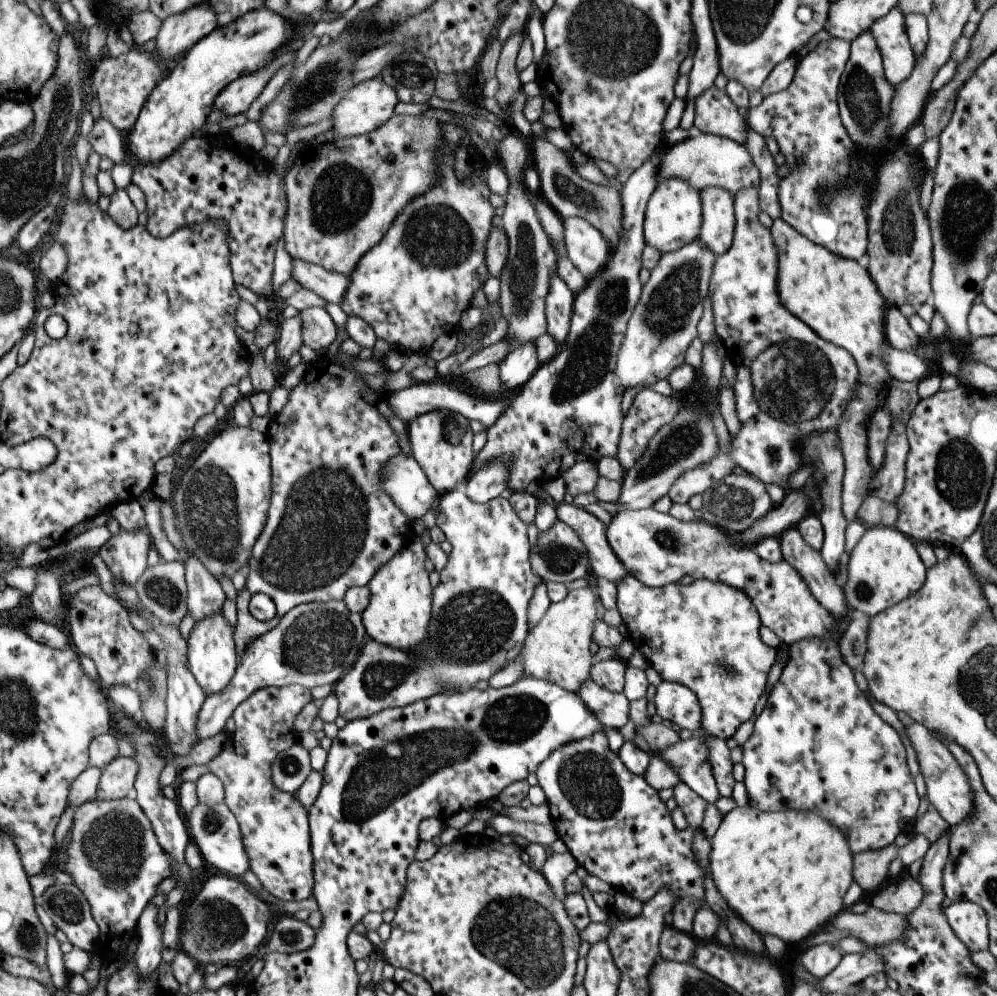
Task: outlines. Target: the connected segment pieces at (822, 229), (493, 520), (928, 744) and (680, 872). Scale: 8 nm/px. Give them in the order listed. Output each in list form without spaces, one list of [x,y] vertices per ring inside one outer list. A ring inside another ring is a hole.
[[[833,37],[819,41],[805,56],[797,59],[789,86],[764,97],[757,106],[748,107],[745,121],[749,129],[763,138],[775,140],[789,170],[776,186],[779,218],[829,252],[863,262],[868,243],[865,184],[869,180],[873,184],[875,172],[869,168],[869,163],[874,162],[849,138],[838,113],[838,82],[849,53],[847,41]]]
[[[455,491],[438,496],[436,525],[451,545],[446,554],[439,582],[432,588],[430,622],[426,637],[414,651],[402,651],[367,638],[358,660],[334,684],[338,715],[346,721],[367,718],[383,709],[402,707],[439,693],[471,688],[479,680],[488,680],[517,658],[528,633],[526,608],[533,589],[542,582],[528,563],[527,525],[519,520],[507,499],[495,497],[485,504],[472,503],[465,493]]]
[[[913,721],[904,726],[904,732],[915,752],[920,775],[924,782],[926,799],[930,806],[937,811],[949,827],[960,823],[966,819],[967,815],[970,815],[971,811],[974,811],[974,794],[971,792],[963,769],[951,756],[947,747],[940,743],[937,737],[932,737],[932,732],[927,730],[926,726]]]
[[[594,732],[588,737],[572,740],[567,744],[562,744],[551,751],[545,760],[535,769],[535,776],[537,784],[541,787],[543,794],[546,798],[546,805],[549,809],[550,823],[555,829],[557,838],[565,844],[567,852],[575,859],[577,866],[583,867],[589,875],[598,878],[600,881],[608,882],[613,888],[614,892],[623,892],[629,896],[636,898],[642,904],[646,903],[660,888],[666,888],[670,890],[676,896],[674,900],[671,914],[672,923],[671,927],[679,932],[685,933],[691,936],[692,934],[692,920],[695,912],[703,909],[704,906],[704,872],[700,869],[700,866],[696,863],[694,852],[692,851],[692,838],[694,835],[694,829],[687,826],[681,830],[678,830],[671,823],[670,812],[665,807],[665,803],[659,799],[657,791],[651,788],[641,775],[631,774],[620,761],[618,753],[613,753],[607,745],[607,738],[604,735],[605,732]]]

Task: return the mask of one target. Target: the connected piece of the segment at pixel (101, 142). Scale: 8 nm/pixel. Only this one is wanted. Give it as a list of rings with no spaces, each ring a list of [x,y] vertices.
[[[97,118],[93,122],[93,128],[87,134],[86,140],[92,151],[109,158],[112,164],[127,162],[124,134],[113,128],[105,118]]]

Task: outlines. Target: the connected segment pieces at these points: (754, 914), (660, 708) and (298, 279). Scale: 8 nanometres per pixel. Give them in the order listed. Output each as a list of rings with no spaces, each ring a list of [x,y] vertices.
[[[751,806],[735,807],[722,816],[721,822],[711,837],[710,851],[708,854],[708,869],[710,877],[717,889],[717,892],[723,897],[727,908],[739,917],[750,929],[753,929],[759,936],[777,936],[783,940],[788,947],[795,947],[806,940],[817,930],[827,927],[834,916],[843,910],[844,904],[842,898],[852,883],[852,856],[847,846],[845,836],[840,830],[829,821],[823,820],[819,815],[807,811],[794,811],[785,809],[780,811],[763,812],[754,809]]]
[[[671,681],[654,686],[654,706],[664,723],[673,723],[681,730],[700,729],[701,709],[690,688]]]
[[[291,259],[291,275],[297,287],[307,289],[330,306],[339,304],[349,282],[348,275],[325,270],[304,260]]]

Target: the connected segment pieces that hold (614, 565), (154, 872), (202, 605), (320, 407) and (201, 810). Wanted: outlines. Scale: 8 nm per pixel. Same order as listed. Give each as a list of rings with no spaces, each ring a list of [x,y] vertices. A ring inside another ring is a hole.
[[[561,502],[555,507],[556,520],[564,522],[579,537],[588,558],[591,576],[606,578],[615,584],[627,576],[626,570],[613,554],[605,538],[605,527],[585,509]]]
[[[131,795],[123,799],[95,798],[84,802],[75,809],[70,829],[62,871],[71,878],[72,883],[83,893],[90,906],[91,916],[98,926],[95,952],[98,952],[107,963],[121,959],[125,955],[128,942],[135,935],[136,922],[141,911],[156,894],[160,881],[172,874],[171,857],[157,842],[151,823]]]
[[[187,553],[187,560],[182,564],[186,582],[185,603],[195,622],[209,615],[221,613],[225,594],[204,564],[200,563],[195,555]]]
[[[328,350],[326,356],[315,358],[307,364],[305,375],[296,387],[293,387],[288,396],[287,403],[281,411],[270,419],[266,428],[266,440],[268,442],[268,455],[270,456],[270,485],[271,494],[266,514],[266,522],[263,525],[260,535],[253,543],[250,559],[248,560],[245,585],[242,590],[236,592],[236,622],[232,628],[232,639],[234,642],[234,651],[236,652],[236,666],[239,664],[240,656],[244,653],[247,645],[254,639],[259,638],[263,633],[274,628],[278,620],[291,607],[300,605],[301,603],[310,603],[313,601],[338,601],[342,600],[344,592],[350,586],[362,587],[369,582],[374,572],[386,563],[401,547],[404,547],[407,542],[413,538],[408,518],[391,502],[390,496],[380,487],[380,482],[377,476],[378,468],[386,463],[390,456],[393,456],[400,450],[397,445],[397,440],[389,428],[389,425],[382,416],[376,411],[375,404],[369,405],[363,402],[361,398],[361,390],[368,388],[360,380],[360,376],[352,369],[343,367],[337,360],[334,360]],[[256,592],[267,594],[272,600],[276,613],[275,616],[268,621],[257,621],[249,611],[247,611],[247,603],[249,598]]]
[[[198,802],[191,808],[189,815],[183,816],[191,842],[197,846],[198,854],[213,868],[225,872],[228,877],[241,880],[243,872],[248,870],[248,860],[244,851],[240,830],[235,817],[225,803],[203,804]]]

